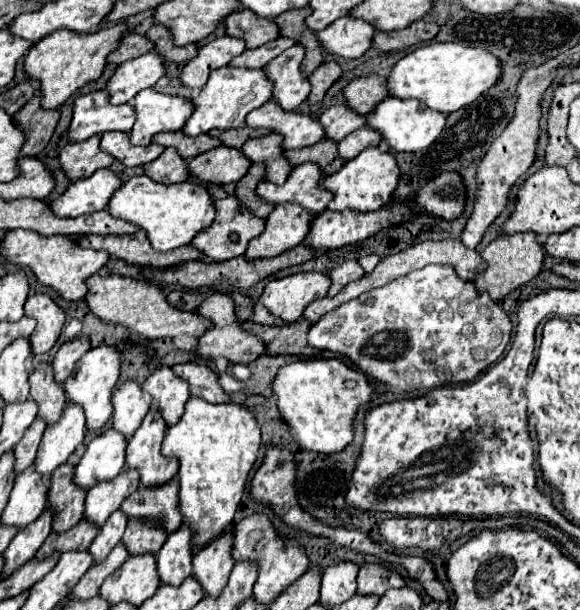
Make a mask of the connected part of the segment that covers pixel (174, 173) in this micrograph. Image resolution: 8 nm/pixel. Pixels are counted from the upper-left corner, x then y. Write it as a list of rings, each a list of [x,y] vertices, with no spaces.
[[[167,148],[157,160],[145,164],[143,172],[153,182],[161,182],[161,184],[177,184],[189,178],[187,162],[181,160],[181,156],[177,156],[175,148]]]

